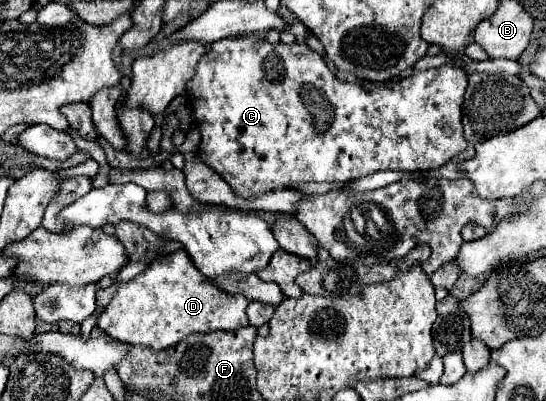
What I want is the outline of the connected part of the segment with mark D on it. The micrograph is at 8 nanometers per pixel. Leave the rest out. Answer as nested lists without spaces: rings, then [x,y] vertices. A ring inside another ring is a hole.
[[[175,251],[161,259],[155,259],[143,273],[127,283],[119,283],[113,299],[101,313],[97,327],[123,343],[139,343],[151,347],[155,351],[177,345],[191,333],[211,333],[211,331],[237,331],[239,327],[247,327],[247,301],[245,295],[229,295],[205,279],[199,269],[191,263],[185,251]]]

